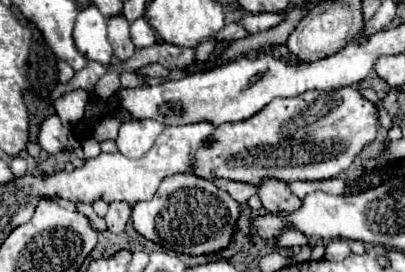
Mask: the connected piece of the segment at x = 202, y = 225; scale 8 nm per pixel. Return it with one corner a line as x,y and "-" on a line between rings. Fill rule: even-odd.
177,173
167,177
149,201
135,203
131,211
131,223
145,239
187,255
225,249
235,233
237,217
239,203
227,191
217,189
211,181
197,177
195,173

